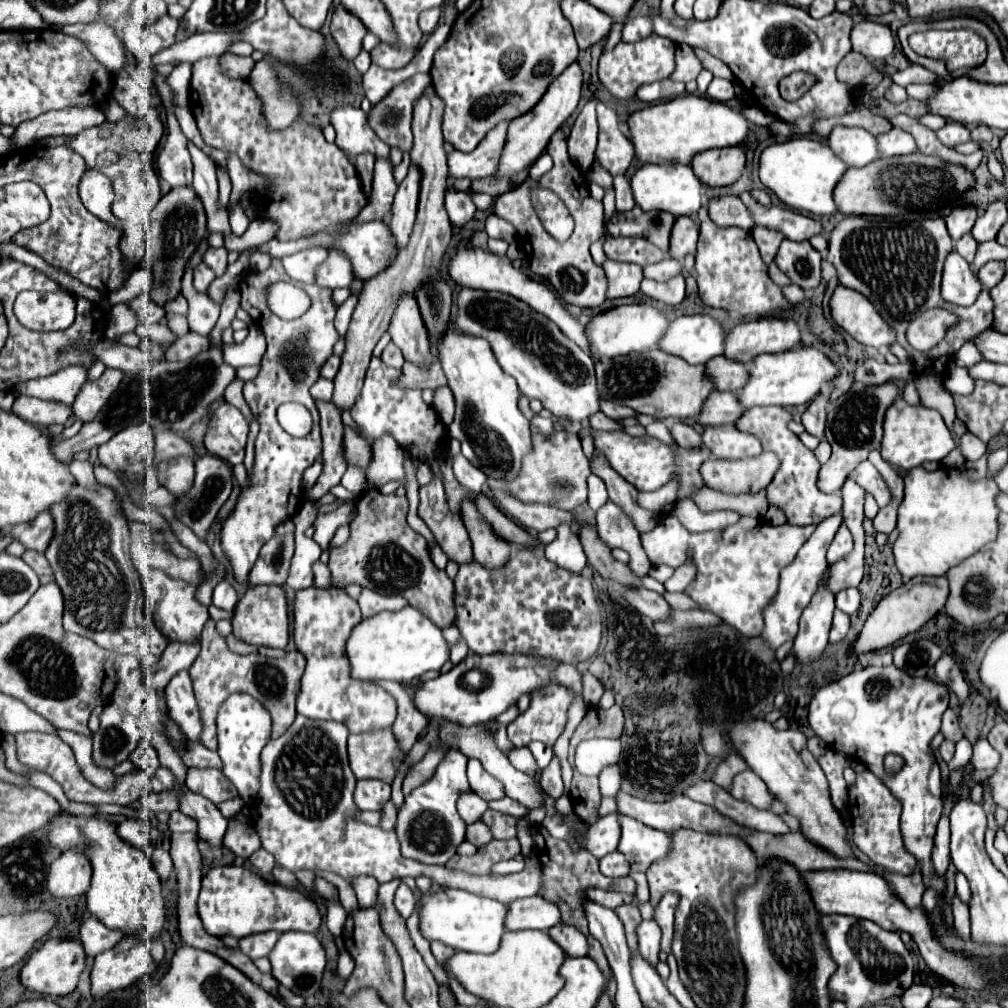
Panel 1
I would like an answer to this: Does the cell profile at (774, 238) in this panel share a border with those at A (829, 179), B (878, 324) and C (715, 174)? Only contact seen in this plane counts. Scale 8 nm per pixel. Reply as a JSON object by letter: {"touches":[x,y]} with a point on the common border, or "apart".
{"A":"apart","B":"apart","C":"apart"}

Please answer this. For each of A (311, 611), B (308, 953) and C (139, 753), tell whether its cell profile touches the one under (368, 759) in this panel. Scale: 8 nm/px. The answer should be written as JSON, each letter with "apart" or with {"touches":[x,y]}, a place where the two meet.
{"A":{"touches":[371,730]},"B":"apart","C":"apart"}

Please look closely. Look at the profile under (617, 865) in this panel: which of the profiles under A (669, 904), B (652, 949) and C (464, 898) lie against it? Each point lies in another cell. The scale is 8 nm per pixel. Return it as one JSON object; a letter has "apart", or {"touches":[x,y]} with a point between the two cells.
{"A":"apart","B":"apart","C":"apart"}

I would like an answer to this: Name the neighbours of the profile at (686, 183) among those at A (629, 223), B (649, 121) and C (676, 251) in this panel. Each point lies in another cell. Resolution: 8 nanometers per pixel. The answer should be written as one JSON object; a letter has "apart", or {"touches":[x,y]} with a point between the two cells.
{"A":{"touches":[656,210]},"B":{"touches":[666,162]},"C":{"touches":[686,215]}}

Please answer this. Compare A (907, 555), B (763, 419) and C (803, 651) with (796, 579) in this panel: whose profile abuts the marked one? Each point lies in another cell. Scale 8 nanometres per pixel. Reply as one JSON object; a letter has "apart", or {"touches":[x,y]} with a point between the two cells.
{"A":"apart","B":{"touches":[827,516]},"C":{"touches":[807,604]}}

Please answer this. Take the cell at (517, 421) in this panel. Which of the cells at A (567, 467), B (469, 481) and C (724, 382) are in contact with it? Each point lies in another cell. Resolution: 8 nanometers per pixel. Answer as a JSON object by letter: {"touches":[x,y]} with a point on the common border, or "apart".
{"A":{"touches":[520,464]},"B":{"touches":[474,465]},"C":"apart"}

